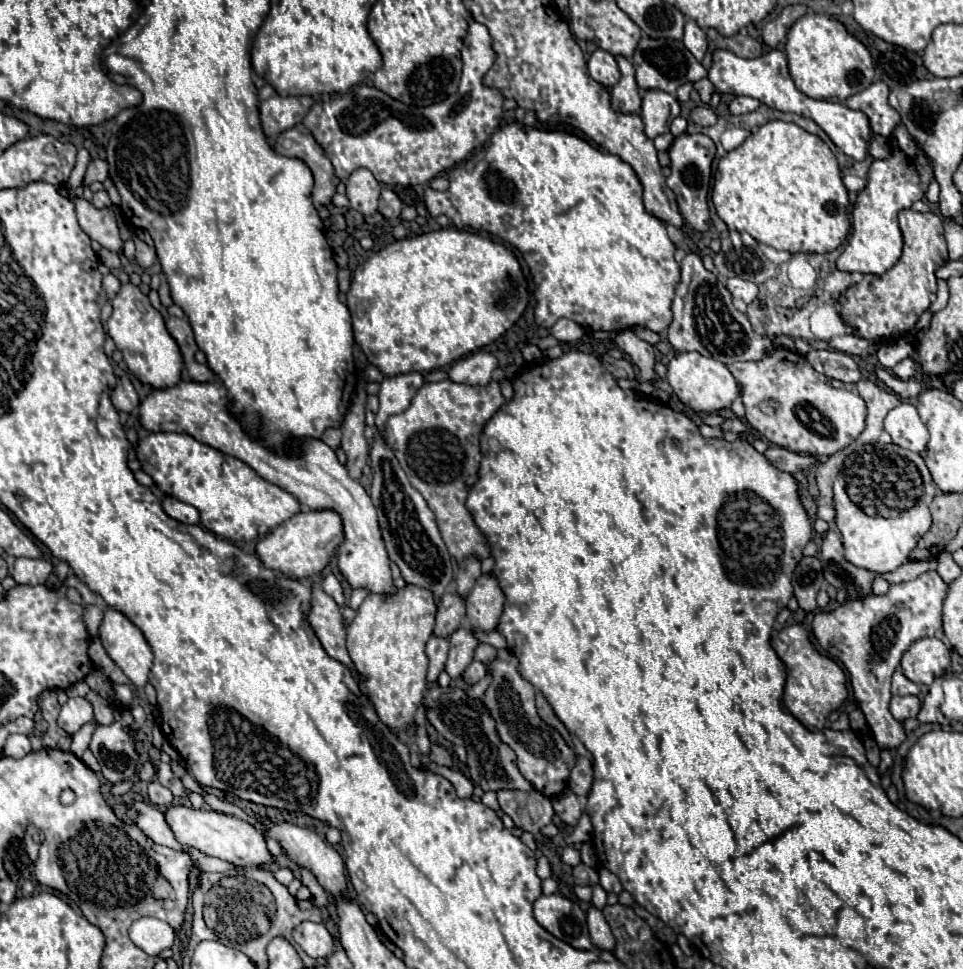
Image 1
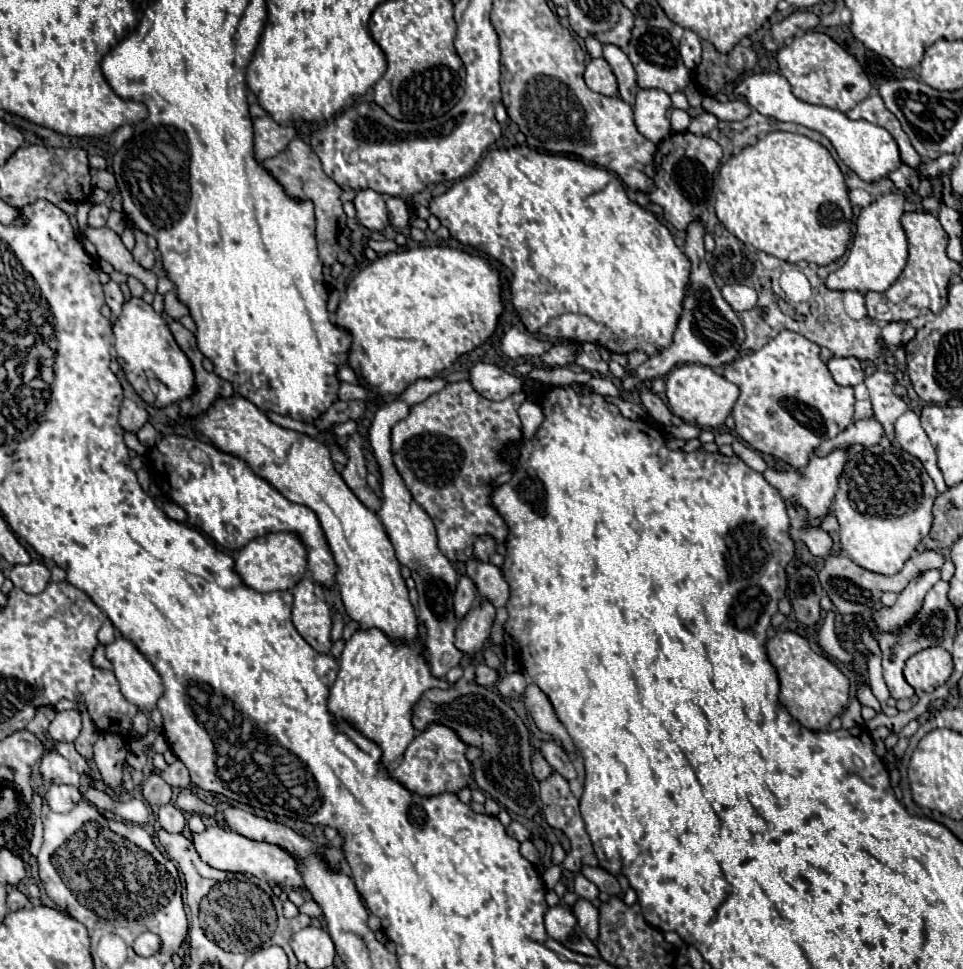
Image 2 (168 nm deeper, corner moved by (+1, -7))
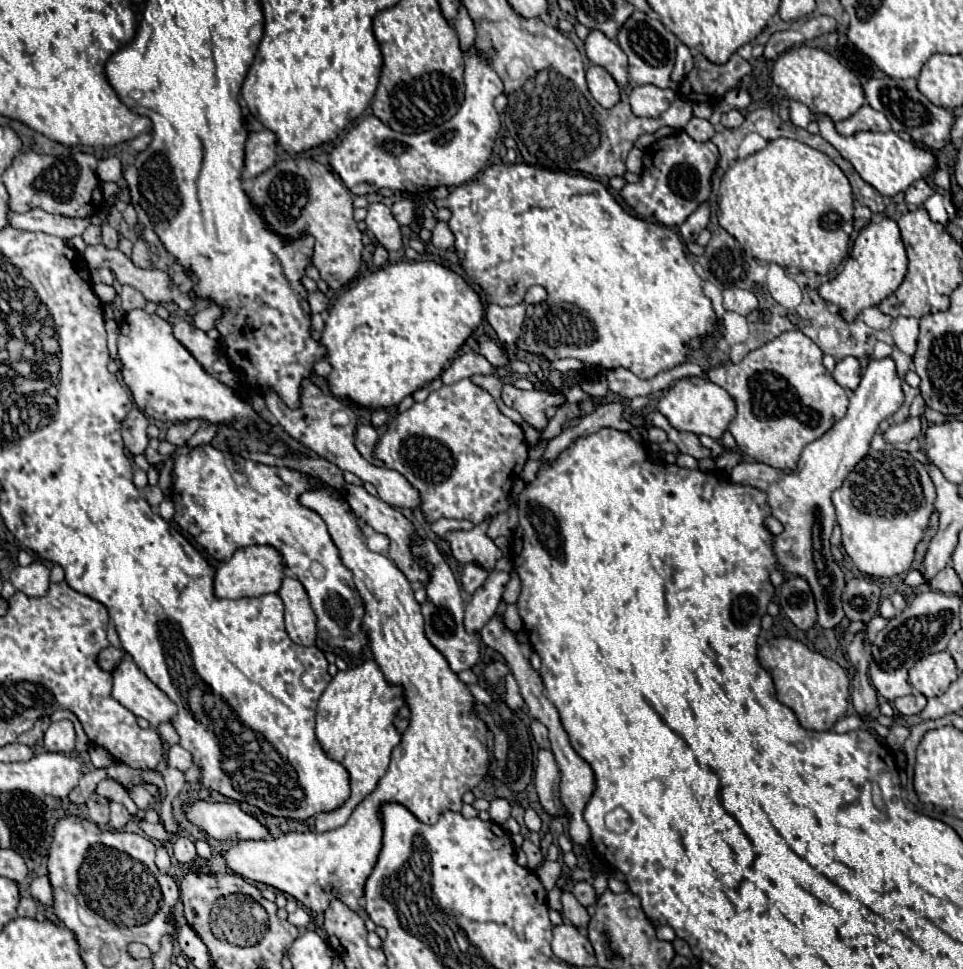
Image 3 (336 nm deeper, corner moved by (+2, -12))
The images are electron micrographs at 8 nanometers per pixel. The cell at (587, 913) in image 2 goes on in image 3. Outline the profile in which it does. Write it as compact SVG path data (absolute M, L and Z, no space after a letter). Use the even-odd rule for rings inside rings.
M568 889L562 891L560 901L562 901L562 917L564 917L566 921L570 921L570 923L576 925L576 927L586 927L586 925L588 925L590 917L588 917L586 909L576 901L576 897L574 897Z

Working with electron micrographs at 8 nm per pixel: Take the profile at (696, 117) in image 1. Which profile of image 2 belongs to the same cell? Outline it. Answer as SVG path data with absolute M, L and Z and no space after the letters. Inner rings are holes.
M701 112L701 114L697 114L693 120L691 120L691 124L689 124L689 132L693 132L693 134L697 134L697 136L705 136L705 134L709 134L715 126L717 126L717 118L713 116L713 114L709 114L709 112Z

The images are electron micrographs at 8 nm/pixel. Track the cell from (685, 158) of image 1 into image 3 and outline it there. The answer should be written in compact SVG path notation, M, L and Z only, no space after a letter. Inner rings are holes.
M676 131L644 149L640 181L626 183L620 189L620 195L640 217L656 219L666 227L682 225L688 215L692 215L698 205L710 197L710 175L718 163L718 157L718 149L712 141L696 143L686 131Z

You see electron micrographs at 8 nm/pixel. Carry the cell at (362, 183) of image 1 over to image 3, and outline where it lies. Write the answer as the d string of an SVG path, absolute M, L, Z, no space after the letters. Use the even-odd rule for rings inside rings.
M370 203L368 205L368 217L366 217L368 229L374 233L378 243L386 251L398 251L402 249L402 231L398 221L392 217L392 211L382 203Z

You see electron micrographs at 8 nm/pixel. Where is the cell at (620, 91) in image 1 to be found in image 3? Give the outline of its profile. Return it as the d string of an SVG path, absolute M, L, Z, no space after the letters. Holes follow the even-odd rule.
M590 31L588 37L584 39L584 51L586 57L604 67L620 87L626 85L628 81L628 59L624 57L624 51L618 47L616 41L608 39L604 33L600 31Z

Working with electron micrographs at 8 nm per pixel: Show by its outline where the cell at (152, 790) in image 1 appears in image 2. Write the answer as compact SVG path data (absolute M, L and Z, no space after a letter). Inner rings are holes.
M163 804L163 806L159 806L157 820L159 820L159 824L161 824L167 832L183 832L185 818L183 818L181 810L179 810L177 806L173 806L173 804Z

